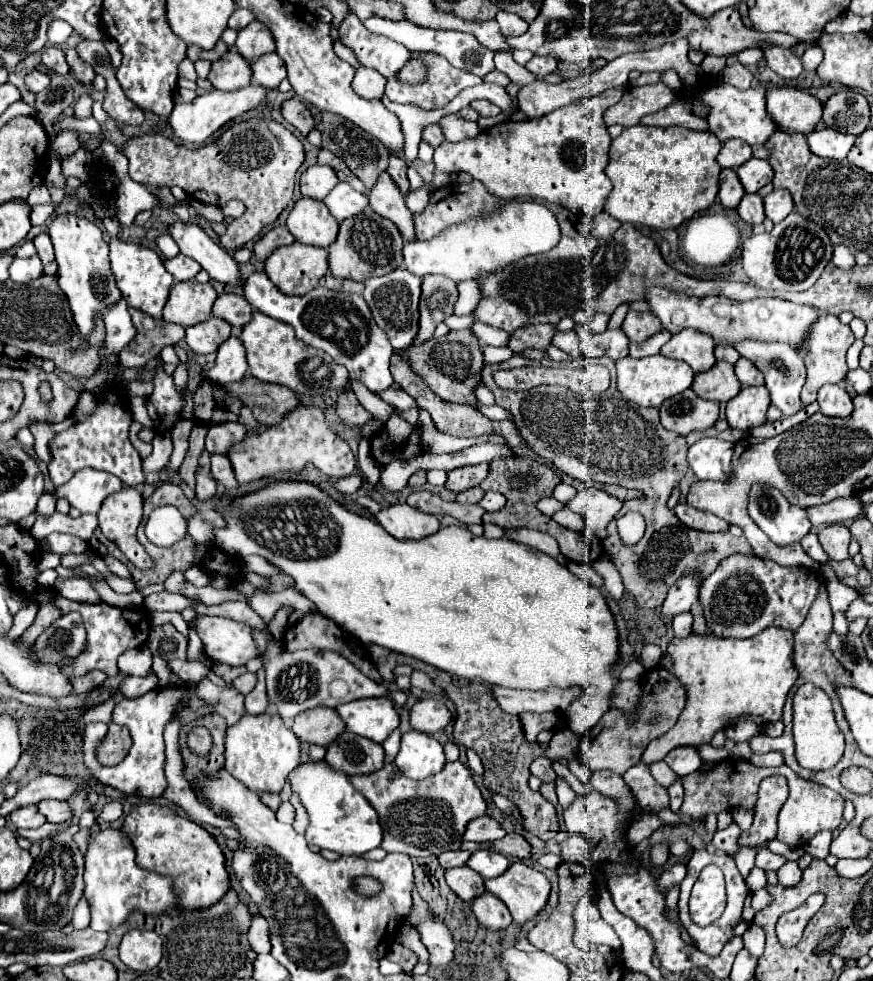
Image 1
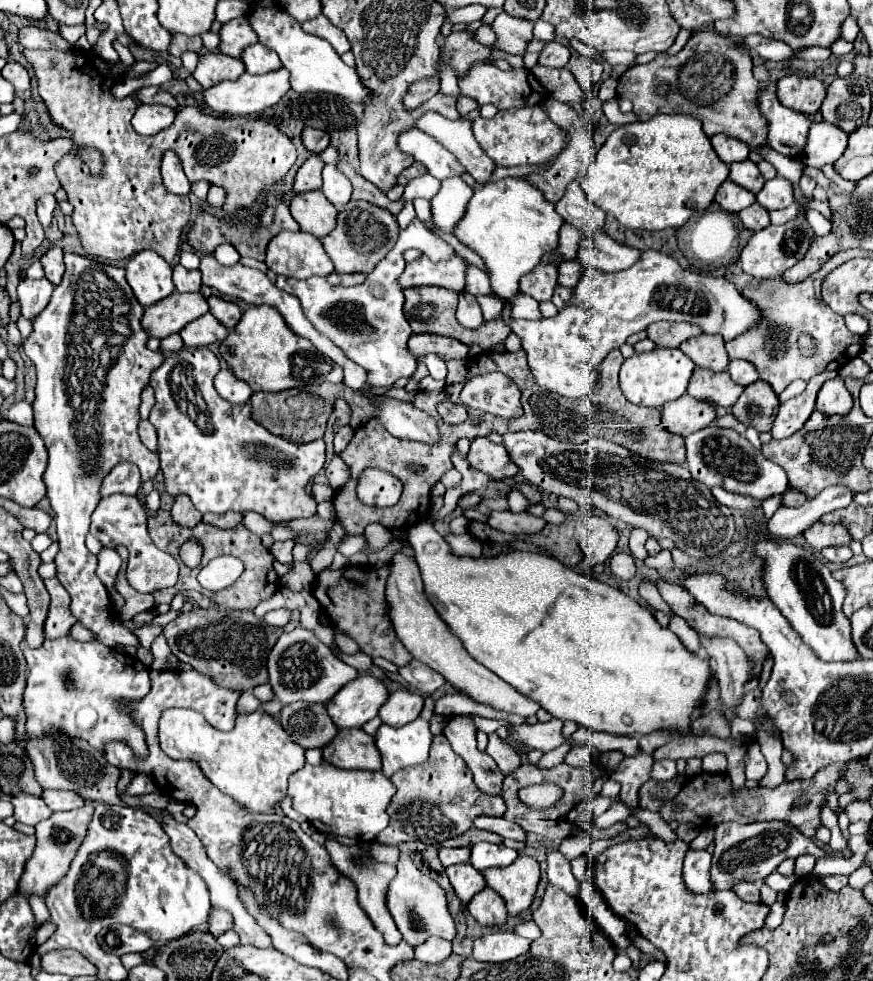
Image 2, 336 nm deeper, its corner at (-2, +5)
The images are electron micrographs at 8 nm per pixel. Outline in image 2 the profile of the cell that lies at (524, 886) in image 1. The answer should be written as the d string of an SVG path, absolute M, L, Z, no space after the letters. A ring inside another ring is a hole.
M519 855L509 867L495 867L483 871L487 887L499 893L511 917L527 911L535 899L539 885L539 863L533 857Z

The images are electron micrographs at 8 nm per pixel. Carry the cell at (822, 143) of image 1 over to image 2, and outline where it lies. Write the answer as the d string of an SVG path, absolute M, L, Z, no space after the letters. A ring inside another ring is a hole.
M813 123L803 149L803 163L811 167L833 165L847 147L847 133L831 123Z

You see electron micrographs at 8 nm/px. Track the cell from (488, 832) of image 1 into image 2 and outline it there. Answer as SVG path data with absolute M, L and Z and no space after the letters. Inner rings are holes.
M481 815L481 817L477 817L473 821L473 825L477 829L485 829L485 831L497 833L497 835L501 835L505 839L525 841L525 831L519 825L515 825L515 823L511 823L511 821L503 819L503 817L487 817L487 815Z

